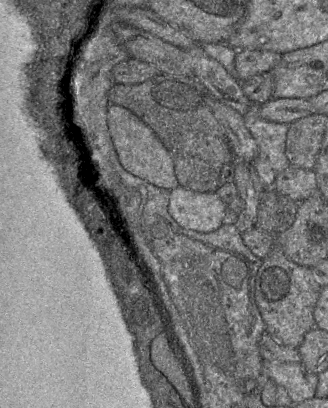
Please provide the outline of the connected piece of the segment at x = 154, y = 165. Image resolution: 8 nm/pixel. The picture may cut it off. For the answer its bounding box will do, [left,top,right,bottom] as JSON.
[107,105,179,190]

